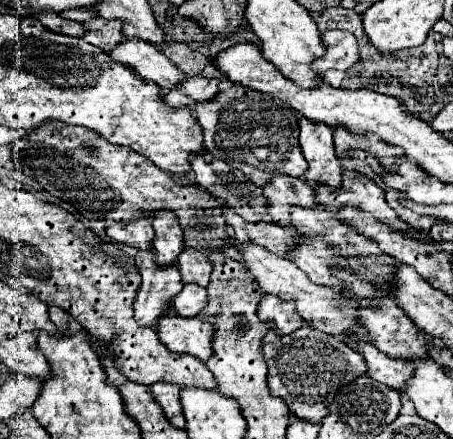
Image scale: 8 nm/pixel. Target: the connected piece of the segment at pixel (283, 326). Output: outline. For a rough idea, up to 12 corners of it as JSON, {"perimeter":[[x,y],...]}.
{"perimeter":[[264,295],[260,321],[274,323],[278,335],[304,325],[296,305]]}

